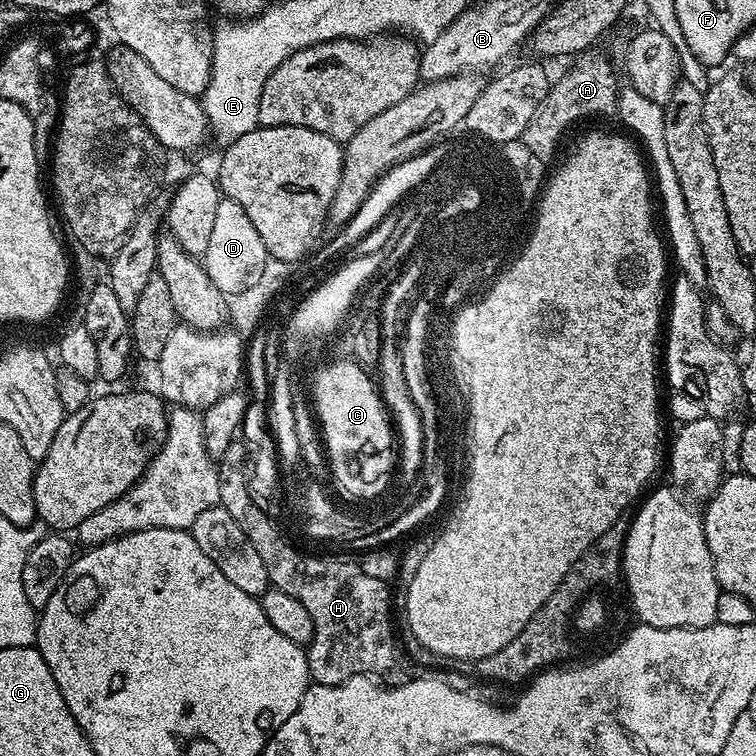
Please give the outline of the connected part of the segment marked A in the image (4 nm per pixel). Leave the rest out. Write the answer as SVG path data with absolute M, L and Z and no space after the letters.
M581 54L571 61L572 64L560 77L551 81L548 96L538 102L538 110L530 122L526 122L526 130L522 144L537 161L548 162L560 148L560 139L571 130L575 124L583 120L596 120L599 116L613 116L618 112L618 87L616 76L612 73L612 64L604 56Z

